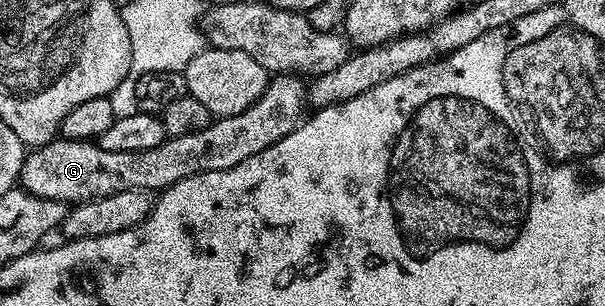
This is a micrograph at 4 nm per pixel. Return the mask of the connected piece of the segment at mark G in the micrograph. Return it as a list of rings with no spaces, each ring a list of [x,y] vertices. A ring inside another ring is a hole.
[[[276,74],[268,82],[265,93],[261,93],[259,100],[249,105],[249,109],[216,118],[197,133],[170,136],[157,145],[157,149],[109,153],[109,149],[101,149],[95,141],[56,137],[44,147],[34,148],[24,158],[19,183],[30,195],[68,205],[125,193],[129,189],[162,193],[182,179],[233,169],[241,165],[241,161],[269,149],[293,133],[304,118],[303,107],[308,106],[307,89],[308,84],[298,74]]]

